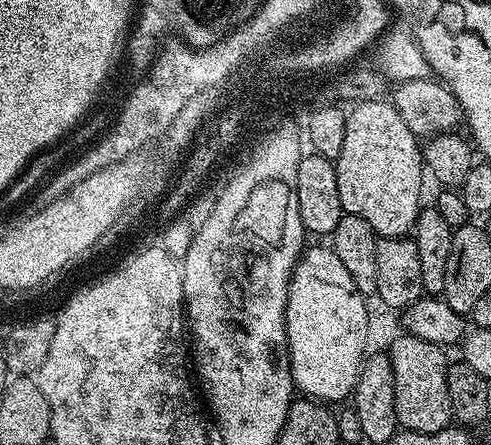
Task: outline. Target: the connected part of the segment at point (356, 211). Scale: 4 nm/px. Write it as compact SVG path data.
M393 102L385 106L366 104L351 115L340 157L334 160L336 189L340 189L343 212L364 217L375 235L401 239L414 230L422 199L422 147L419 136L404 125Z

